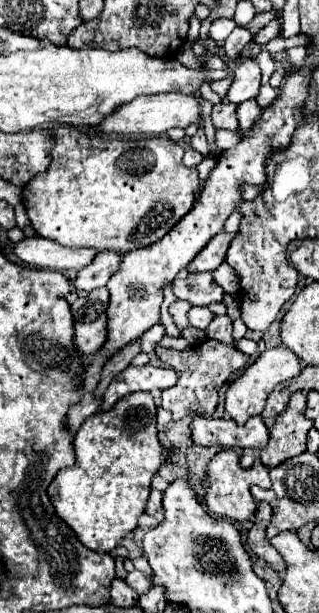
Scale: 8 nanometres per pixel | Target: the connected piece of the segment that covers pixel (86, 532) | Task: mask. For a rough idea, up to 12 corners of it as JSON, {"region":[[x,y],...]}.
{"region":[[156,405],[90,415],[48,487],[94,551],[138,527],[160,467]]}

